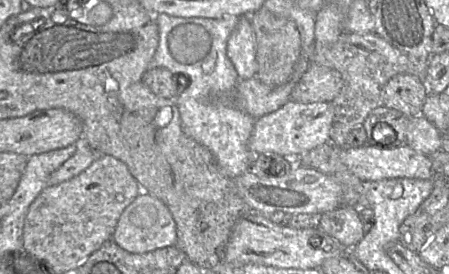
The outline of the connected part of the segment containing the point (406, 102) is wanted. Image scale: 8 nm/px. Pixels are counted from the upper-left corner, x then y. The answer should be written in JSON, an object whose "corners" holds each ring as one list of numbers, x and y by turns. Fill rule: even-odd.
{"corners":[[397,74,383,88,381,104,413,118,421,114,428,94,426,84,417,76]]}

